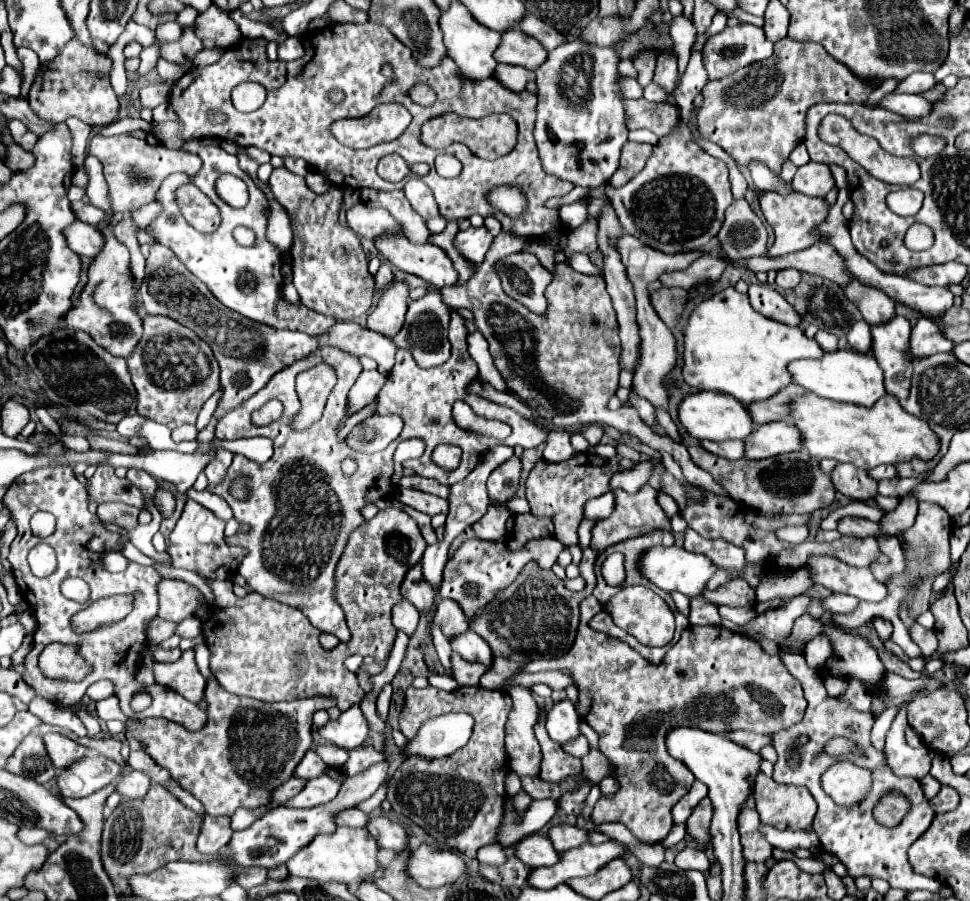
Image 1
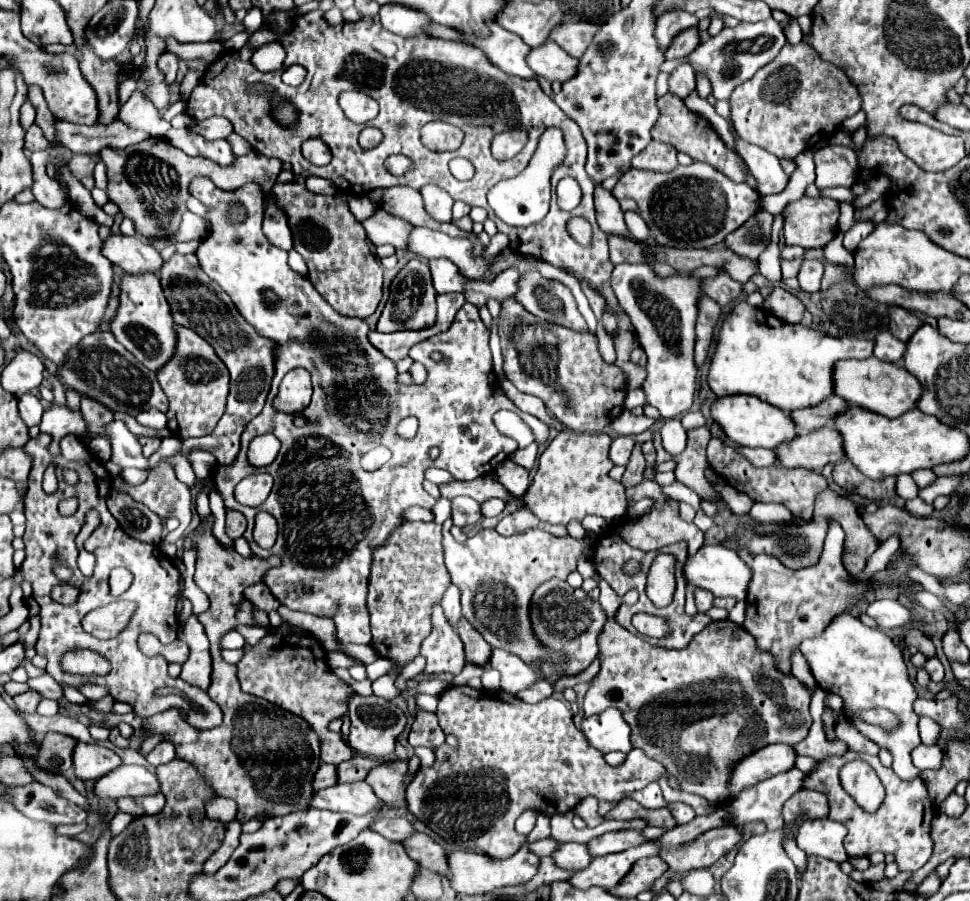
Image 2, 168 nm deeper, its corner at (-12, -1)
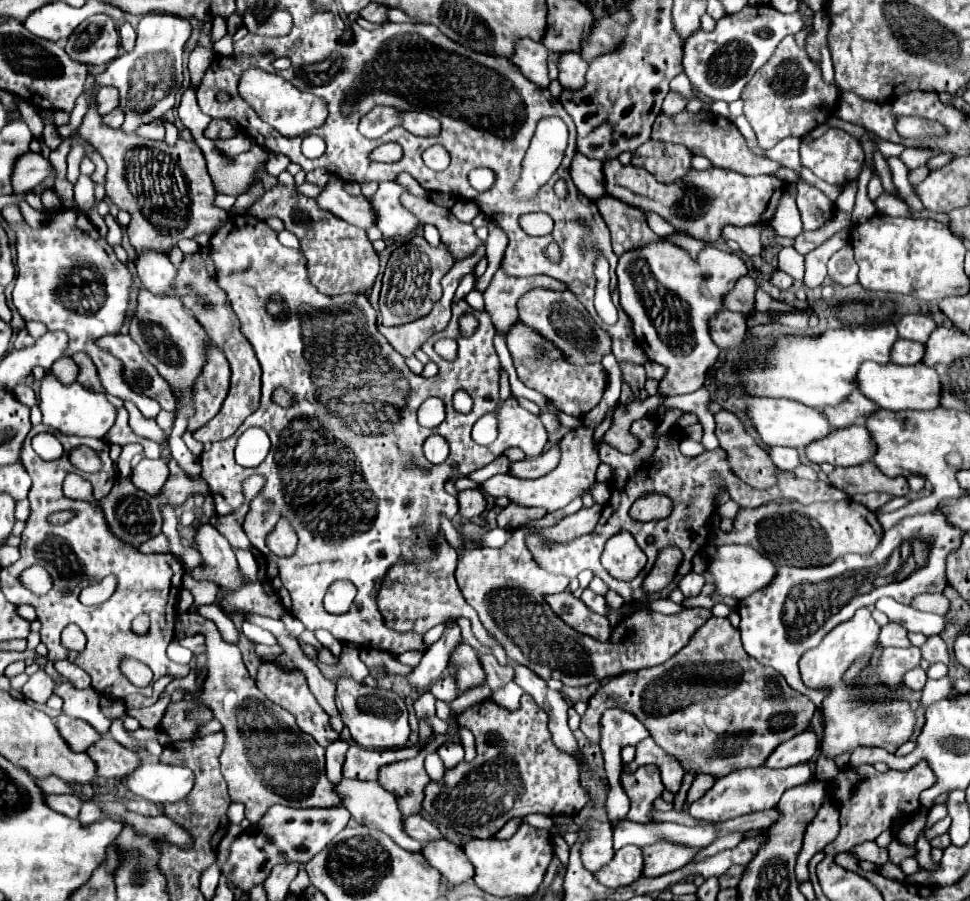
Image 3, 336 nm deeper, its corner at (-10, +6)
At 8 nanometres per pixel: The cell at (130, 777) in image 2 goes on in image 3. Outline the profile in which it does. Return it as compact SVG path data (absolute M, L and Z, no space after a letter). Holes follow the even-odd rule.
M142 762L122 784L136 796L142 796L156 806L174 804L186 798L194 788L194 772L182 766L162 762Z

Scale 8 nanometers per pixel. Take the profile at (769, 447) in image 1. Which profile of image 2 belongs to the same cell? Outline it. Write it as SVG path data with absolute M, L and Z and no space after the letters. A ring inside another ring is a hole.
M832 423L806 435L796 435L788 445L776 449L778 463L784 467L808 467L820 471L826 463L836 463L844 457L840 433Z

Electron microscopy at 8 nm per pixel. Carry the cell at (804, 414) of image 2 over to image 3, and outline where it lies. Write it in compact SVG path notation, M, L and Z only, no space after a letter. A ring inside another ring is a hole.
M854 392L846 402L842 402L836 408L824 408L824 414L828 416L830 424L834 428L846 428L852 424L864 424L874 410L880 410L876 402L868 400L862 392Z

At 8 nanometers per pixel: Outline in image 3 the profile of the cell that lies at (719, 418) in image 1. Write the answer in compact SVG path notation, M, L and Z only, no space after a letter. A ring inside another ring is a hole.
M750 398L748 400L748 412L754 422L754 428L762 436L762 440L768 446L790 446L790 448L804 448L810 442L826 438L826 434L832 432L832 426L828 418L816 410L808 408L794 400L778 400L778 398Z

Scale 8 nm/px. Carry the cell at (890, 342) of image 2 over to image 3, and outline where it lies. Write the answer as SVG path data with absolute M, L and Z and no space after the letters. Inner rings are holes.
M896 340L892 348L892 362L894 364L918 364L922 362L926 352L926 346L920 342L906 342L906 340Z

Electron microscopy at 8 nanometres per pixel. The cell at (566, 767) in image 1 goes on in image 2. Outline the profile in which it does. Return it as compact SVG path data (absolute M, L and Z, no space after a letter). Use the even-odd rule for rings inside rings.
M450 687L438 697L436 713L444 735L458 737L458 747L444 743L434 751L436 759L430 767L420 765L414 779L408 783L406 807L448 843L474 847L496 859L512 857L512 853L524 845L524 835L518 835L514 829L514 821L524 809L532 807L552 817L558 809L560 813L568 813L588 795L604 801L620 801L624 793L642 789L666 773L658 761L646 757L640 749L632 749L622 767L610 767L602 759L602 753L590 747L584 735L576 729L570 705L556 697L528 705L504 691Z

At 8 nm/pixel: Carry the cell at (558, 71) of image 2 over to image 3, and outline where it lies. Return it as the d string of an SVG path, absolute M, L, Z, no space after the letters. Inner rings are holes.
M576 52L560 54L558 82L562 84L564 90L580 90L586 84L586 78L584 78L586 70L588 70L588 62L584 62L580 54L576 54Z

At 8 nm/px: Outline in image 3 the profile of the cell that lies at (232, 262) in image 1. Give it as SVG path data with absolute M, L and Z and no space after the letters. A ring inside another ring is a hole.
M258 218L228 220L212 236L210 246L218 270L218 286L228 294L232 310L242 324L242 334L252 344L262 366L262 406L246 418L240 432L214 442L200 454L202 478L210 486L218 516L232 514L245 503L242 483L248 476L264 476L266 484L248 504L242 528L252 544L262 544L266 572L278 596L282 598L280 582L288 590L290 600L284 602L286 610L308 630L328 630L340 642L356 642L394 654L426 650L422 634L410 630L398 634L398 630L386 626L376 604L384 576L390 566L402 560L416 562L434 556L434 538L442 532L440 518L446 516L452 520L458 514L456 500L444 490L448 480L466 478L496 460L510 446L524 450L526 456L538 456L544 452L548 440L542 422L518 406L512 396L498 410L500 434L496 442L480 446L470 438L474 422L492 412L500 400L500 360L494 350L490 316L474 310L466 300L456 302L448 326L430 336L422 346L436 362L439 373L434 378L406 378L404 386L396 386L402 376L414 376L414 372L378 332L376 310L368 294L320 294L306 278L304 254L282 246L278 234ZM346 302L350 302L350 306L346 306ZM466 312L476 314L480 322L476 334L470 338L458 334L458 318ZM450 336L458 342L455 362L448 362L434 352L434 342ZM370 382L386 382L388 388L392 386L390 392L386 388L390 408L398 408L394 398L402 402L402 396L406 396L406 406L398 410L398 422L382 422L382 410L374 410L374 388L370 388ZM280 386L294 394L294 404L288 408L272 400L272 392ZM460 388L468 390L474 398L474 410L470 414L460 414L452 408L452 394ZM330 390L334 390L334 394L330 394ZM430 396L446 404L446 418L436 428L422 428L416 420L416 410ZM250 426L266 430L272 440L270 454L256 470L234 464L236 440ZM430 434L442 434L450 444L450 456L442 464L432 464L424 458L422 444ZM350 450L356 458L350 458ZM336 498L338 506L334 506ZM268 500L274 500L274 506L266 504ZM282 514L298 534L298 548L290 558L276 556L264 542ZM334 580L350 580L358 590L350 610L342 616L326 612L322 604Z

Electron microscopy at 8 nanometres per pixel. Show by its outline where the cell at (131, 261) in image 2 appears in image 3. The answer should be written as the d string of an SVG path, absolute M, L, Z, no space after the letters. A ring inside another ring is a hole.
M154 250L144 252L136 258L138 278L142 280L144 288L152 294L174 294L174 278L176 268L168 260L166 254L158 254Z

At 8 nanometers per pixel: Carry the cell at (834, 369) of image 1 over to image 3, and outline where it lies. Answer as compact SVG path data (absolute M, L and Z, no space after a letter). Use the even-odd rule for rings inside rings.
M864 362L858 372L858 388L866 398L874 400L880 408L894 410L894 412L898 410L934 410L940 406L940 392L942 392L938 372L934 368L928 368L926 364L880 366L876 362Z

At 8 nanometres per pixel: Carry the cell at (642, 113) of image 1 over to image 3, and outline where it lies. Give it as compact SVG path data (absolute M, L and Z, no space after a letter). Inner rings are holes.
M682 110L676 116L668 116L664 112L658 114L654 126L652 126L652 140L658 142L672 142L672 144L682 144L688 146L688 150L696 156L706 156L716 168L726 168L726 170L734 170L746 176L758 176L758 174L774 174L776 170L780 170L782 166L774 160L756 156L748 146L746 146L746 138L742 138L740 130L730 122L724 120L720 116L714 116L710 112L686 112Z

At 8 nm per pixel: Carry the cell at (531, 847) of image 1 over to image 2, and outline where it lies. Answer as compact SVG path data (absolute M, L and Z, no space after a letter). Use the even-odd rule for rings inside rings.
M558 843L558 847L552 853L552 859L560 869L580 871L590 863L592 855L586 851L586 845L582 843Z

